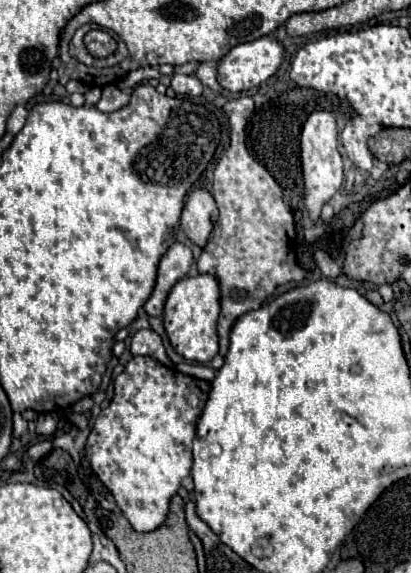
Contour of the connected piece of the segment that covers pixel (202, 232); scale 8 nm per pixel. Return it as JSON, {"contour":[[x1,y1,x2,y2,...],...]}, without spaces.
{"contour":[[197,187,187,195,181,215,181,227,195,245,203,247,207,243,217,215,219,211,213,195,205,187]]}

